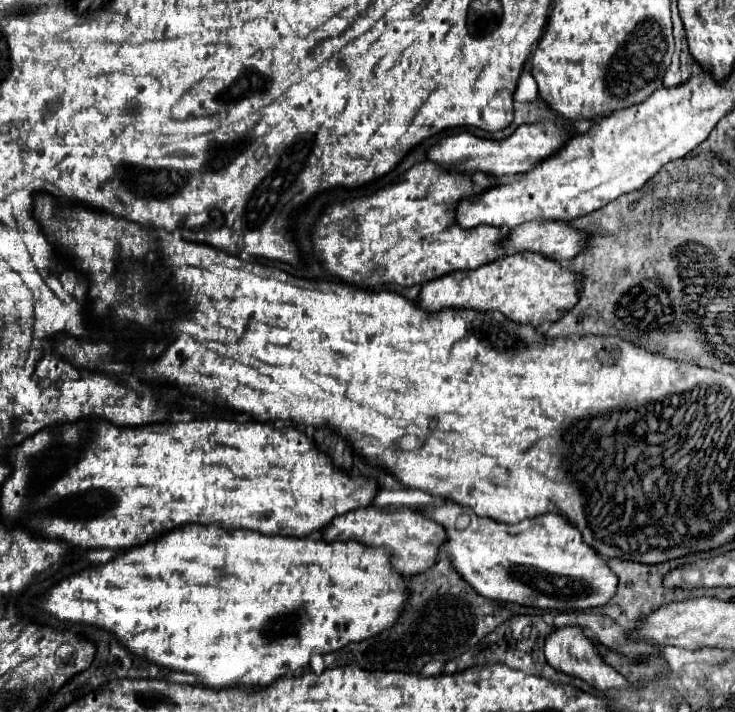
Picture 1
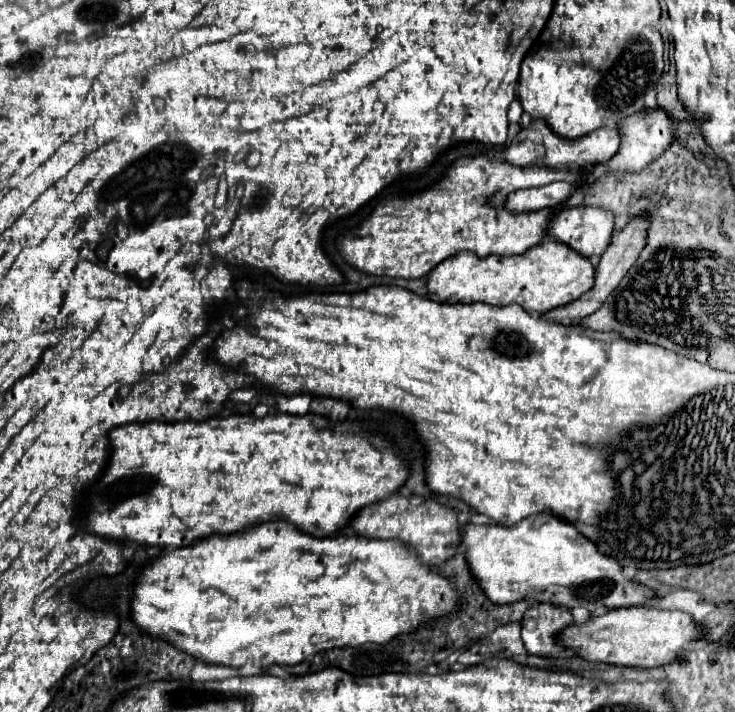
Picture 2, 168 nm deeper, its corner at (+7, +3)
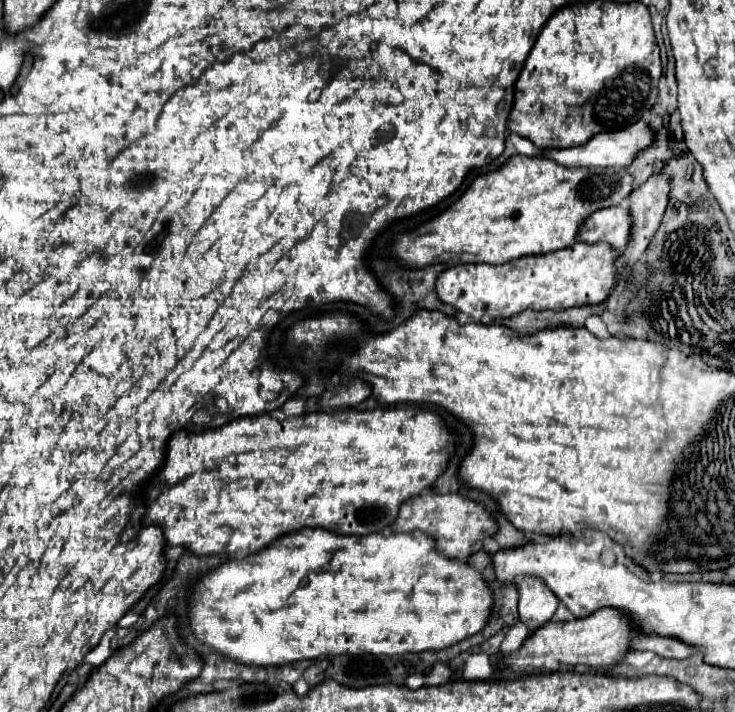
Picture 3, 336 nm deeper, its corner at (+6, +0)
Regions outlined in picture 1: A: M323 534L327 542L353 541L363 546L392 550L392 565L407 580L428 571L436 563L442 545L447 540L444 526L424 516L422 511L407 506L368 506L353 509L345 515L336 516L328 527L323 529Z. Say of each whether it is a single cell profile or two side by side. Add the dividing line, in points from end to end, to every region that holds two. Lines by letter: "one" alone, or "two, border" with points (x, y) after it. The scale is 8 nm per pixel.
A: one

